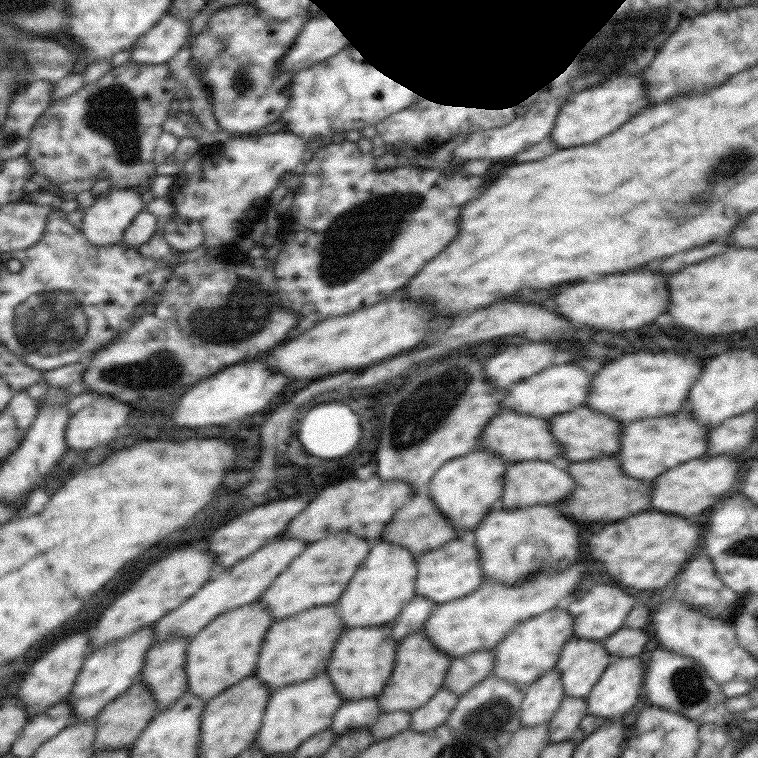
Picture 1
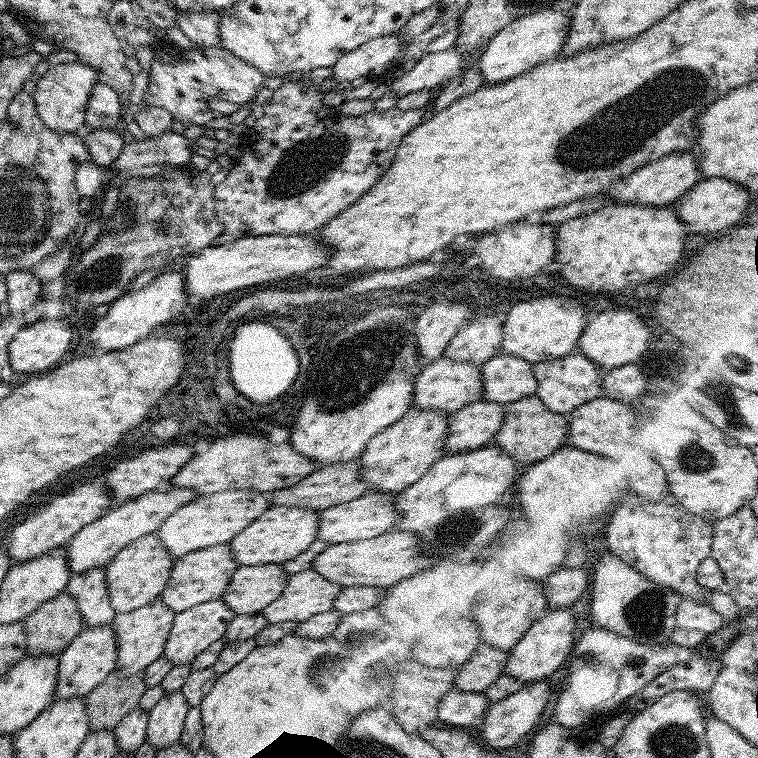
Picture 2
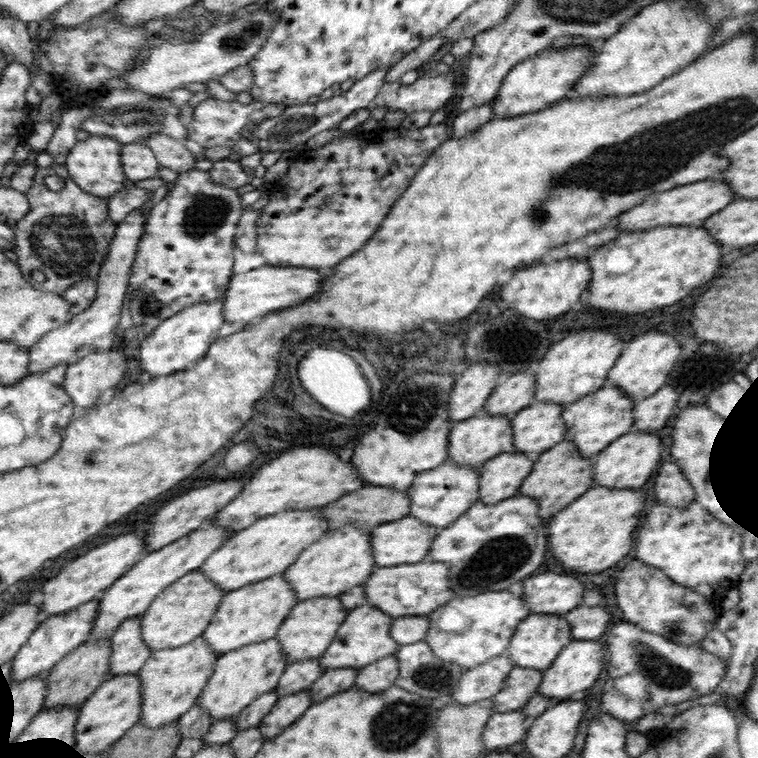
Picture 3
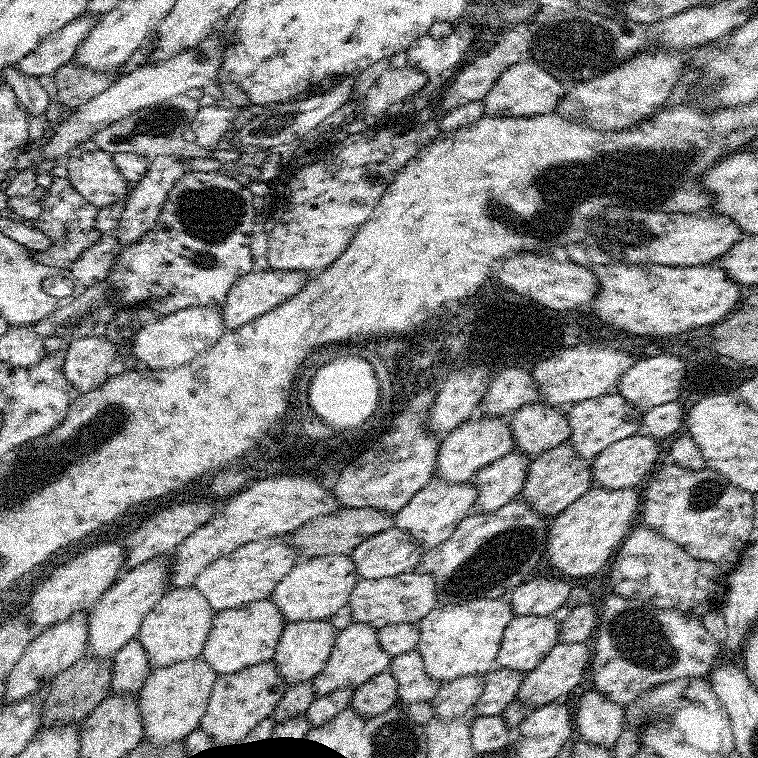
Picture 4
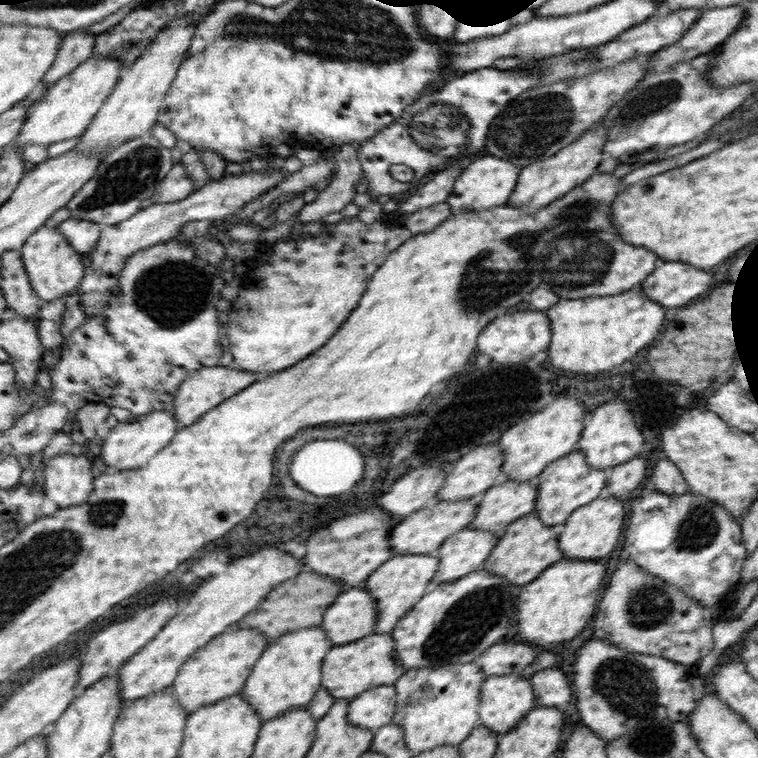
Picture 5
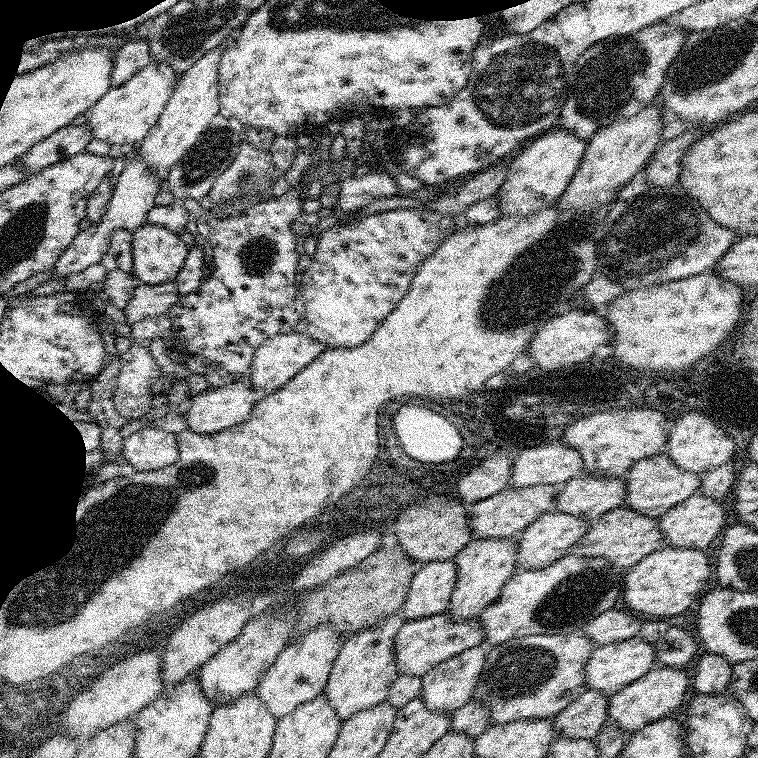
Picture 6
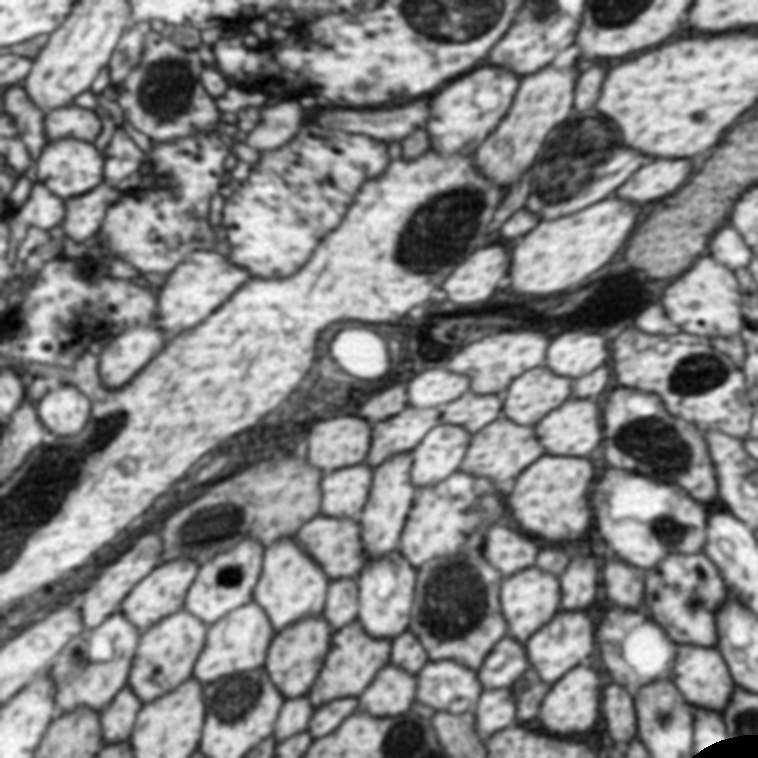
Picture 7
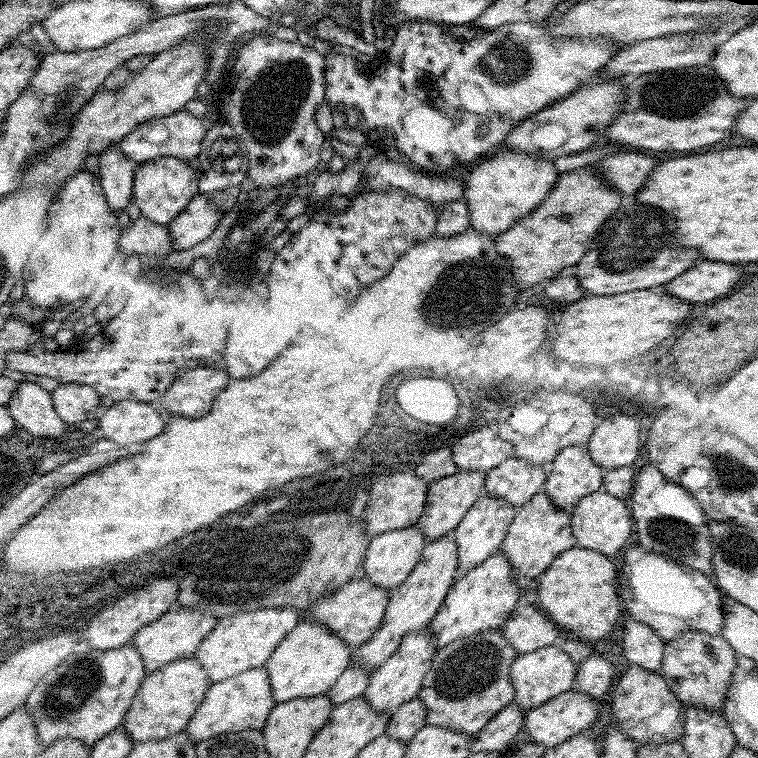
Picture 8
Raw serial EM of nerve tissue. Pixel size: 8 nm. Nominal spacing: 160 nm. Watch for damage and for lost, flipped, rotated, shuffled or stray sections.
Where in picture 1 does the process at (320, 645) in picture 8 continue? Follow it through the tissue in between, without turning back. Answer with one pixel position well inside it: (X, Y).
(389, 575)

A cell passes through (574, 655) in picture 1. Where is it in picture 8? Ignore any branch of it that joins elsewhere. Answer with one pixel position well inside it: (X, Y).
(538, 677)

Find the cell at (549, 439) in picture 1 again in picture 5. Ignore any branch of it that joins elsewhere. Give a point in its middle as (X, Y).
(423, 532)

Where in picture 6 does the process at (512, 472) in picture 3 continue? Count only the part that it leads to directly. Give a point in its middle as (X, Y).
(544, 541)

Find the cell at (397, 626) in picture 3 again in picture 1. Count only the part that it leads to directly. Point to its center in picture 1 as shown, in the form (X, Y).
(463, 672)

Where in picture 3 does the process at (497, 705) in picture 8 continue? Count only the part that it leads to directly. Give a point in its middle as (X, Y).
(468, 629)

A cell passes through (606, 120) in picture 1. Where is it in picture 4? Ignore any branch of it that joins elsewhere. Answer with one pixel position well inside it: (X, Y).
(529, 88)

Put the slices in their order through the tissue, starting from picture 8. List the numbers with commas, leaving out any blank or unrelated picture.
8, 7, 6, 5, 4, 3, 2, 1

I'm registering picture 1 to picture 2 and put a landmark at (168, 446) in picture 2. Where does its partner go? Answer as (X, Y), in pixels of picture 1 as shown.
(254, 520)

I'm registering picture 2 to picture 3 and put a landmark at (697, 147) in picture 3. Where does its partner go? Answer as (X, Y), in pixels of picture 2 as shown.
(641, 127)

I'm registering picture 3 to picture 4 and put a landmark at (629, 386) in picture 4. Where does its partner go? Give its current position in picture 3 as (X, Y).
(605, 389)

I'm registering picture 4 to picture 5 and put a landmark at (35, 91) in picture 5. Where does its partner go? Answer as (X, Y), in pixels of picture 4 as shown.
(48, 42)

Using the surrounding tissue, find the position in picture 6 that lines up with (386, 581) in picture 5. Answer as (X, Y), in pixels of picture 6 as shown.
(484, 545)

